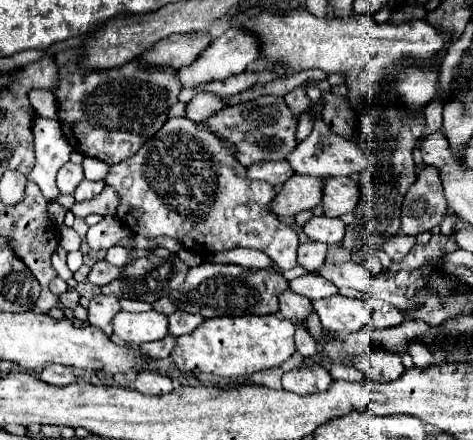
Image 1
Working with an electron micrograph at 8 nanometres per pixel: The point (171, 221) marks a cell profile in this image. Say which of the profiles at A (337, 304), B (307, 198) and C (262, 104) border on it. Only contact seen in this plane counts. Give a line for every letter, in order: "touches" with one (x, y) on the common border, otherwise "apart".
A: apart
B: touches (273, 211)
C: touches (224, 144)

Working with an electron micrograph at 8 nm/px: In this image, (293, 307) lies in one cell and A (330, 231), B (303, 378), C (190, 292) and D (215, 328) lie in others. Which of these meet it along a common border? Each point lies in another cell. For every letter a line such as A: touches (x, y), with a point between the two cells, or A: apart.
A: apart
B: apart
C: touches (278, 300)
D: touches (285, 319)

